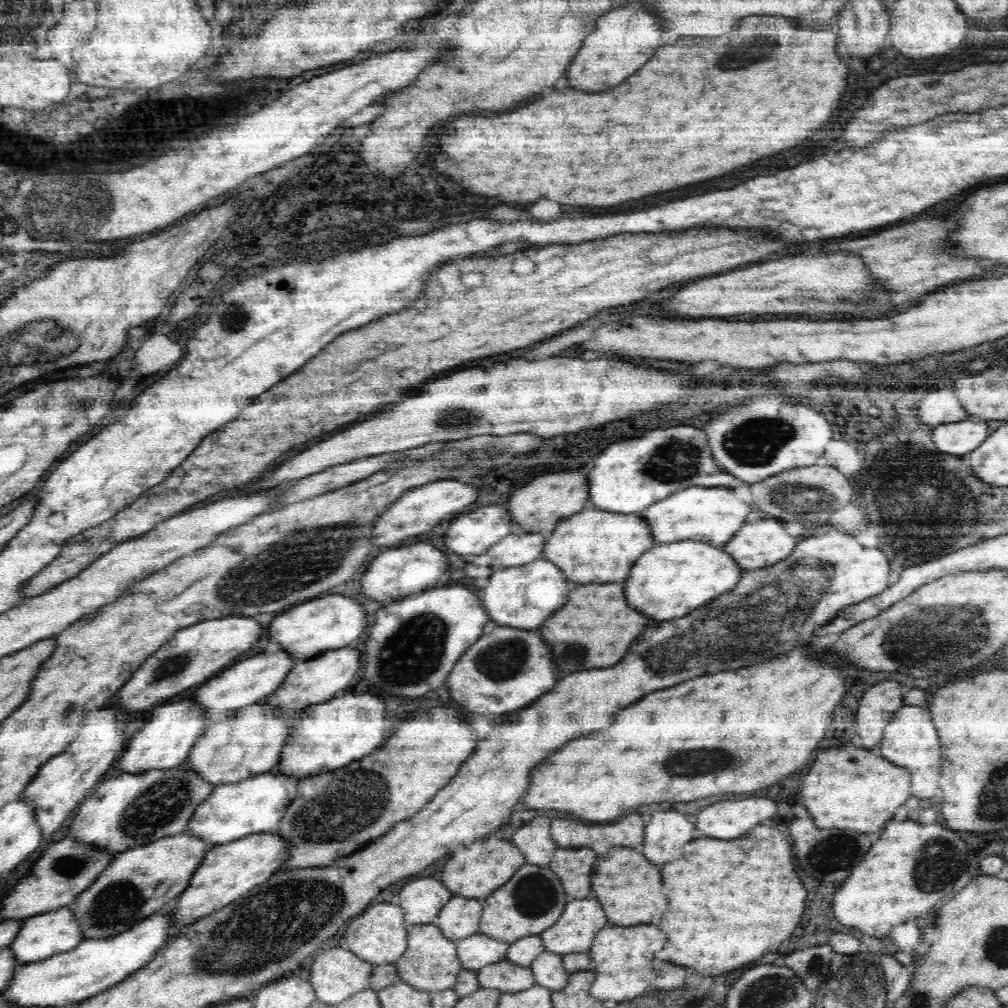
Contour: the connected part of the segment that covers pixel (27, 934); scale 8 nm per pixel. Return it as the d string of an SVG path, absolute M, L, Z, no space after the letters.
M68 906L27 918L22 930L18 930L18 936L10 945L12 945L12 951L14 951L17 961L20 964L22 962L28 964L45 960L54 954L74 950L84 939L84 933L82 933L72 909Z

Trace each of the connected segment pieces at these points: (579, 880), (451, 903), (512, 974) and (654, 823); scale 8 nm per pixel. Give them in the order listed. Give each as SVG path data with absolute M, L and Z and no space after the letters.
M557 847L549 867L564 884L567 896L590 896L590 874L596 860L596 852L588 848Z
M450 898L438 913L434 924L446 938L455 942L478 933L484 906L484 902L480 900Z
M508 960L495 962L476 971L482 989L496 989L503 993L528 990L536 985L534 973L528 967L514 965Z
M656 812L646 826L644 856L654 864L666 864L684 854L684 844L694 840L696 826L680 812Z

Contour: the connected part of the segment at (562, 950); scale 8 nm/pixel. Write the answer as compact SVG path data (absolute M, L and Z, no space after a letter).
M598 900L567 902L558 922L539 933L548 953L566 955L587 952L594 936L606 926L606 914Z

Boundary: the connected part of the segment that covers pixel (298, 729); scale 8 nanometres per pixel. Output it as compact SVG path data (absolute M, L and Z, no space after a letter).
M346 694L318 706L308 706L292 724L288 743L274 771L304 779L340 769L382 748L394 730L384 698L374 694Z

